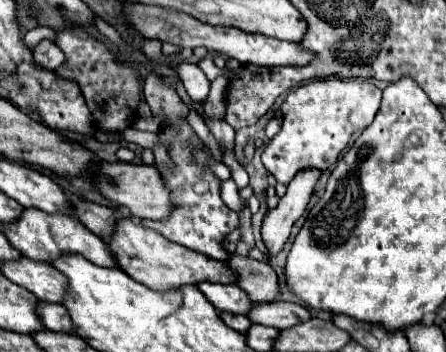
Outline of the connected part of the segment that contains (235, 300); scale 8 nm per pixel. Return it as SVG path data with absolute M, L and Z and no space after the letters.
M199 285L205 297L219 309L219 311L229 311L237 315L247 315L255 303L247 297L239 285Z

